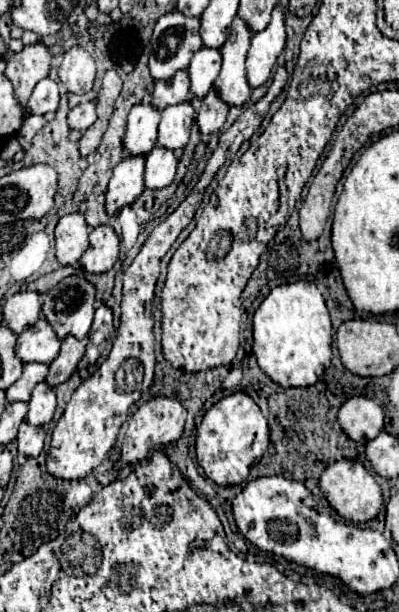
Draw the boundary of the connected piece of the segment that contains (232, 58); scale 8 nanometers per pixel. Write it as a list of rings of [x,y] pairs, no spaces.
[[[236,17],[230,25],[230,33],[226,43],[220,47],[222,53],[222,69],[220,75],[214,83],[216,93],[228,107],[240,107],[250,99],[250,85],[246,81],[246,69],[244,69],[244,59],[250,47],[250,29],[248,25]]]

